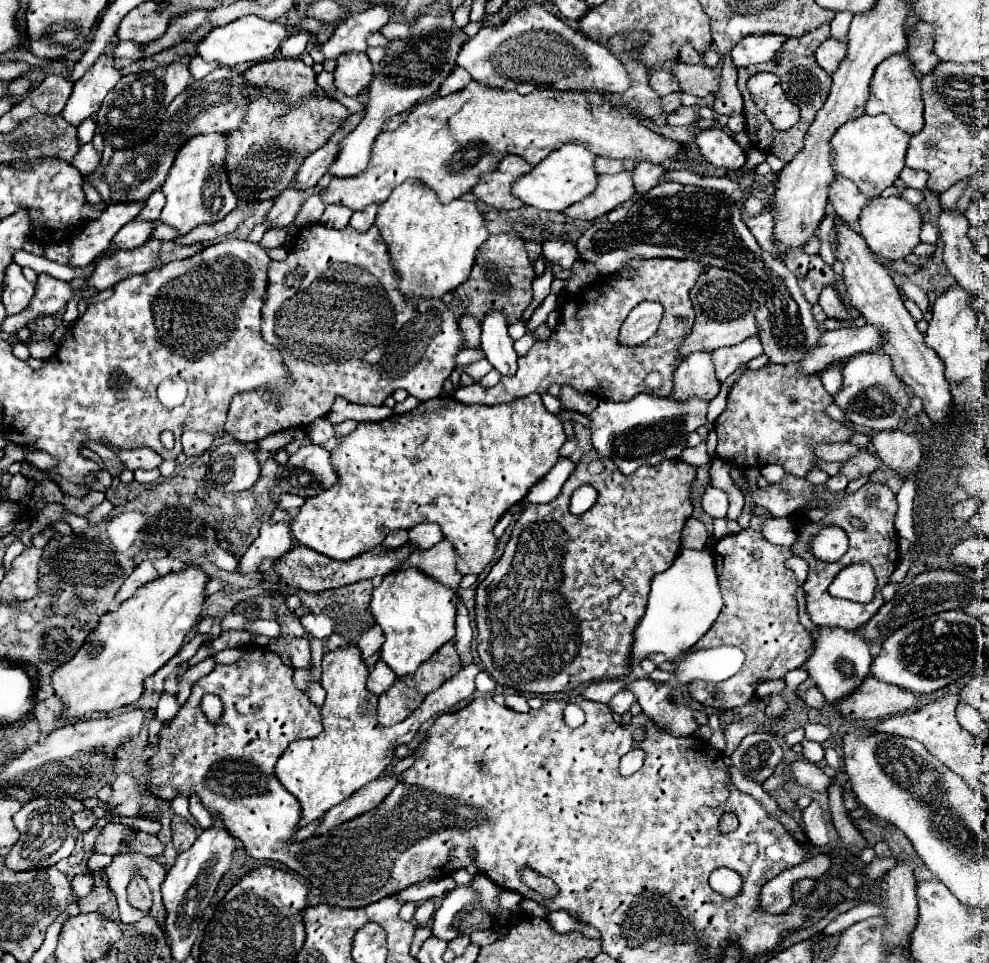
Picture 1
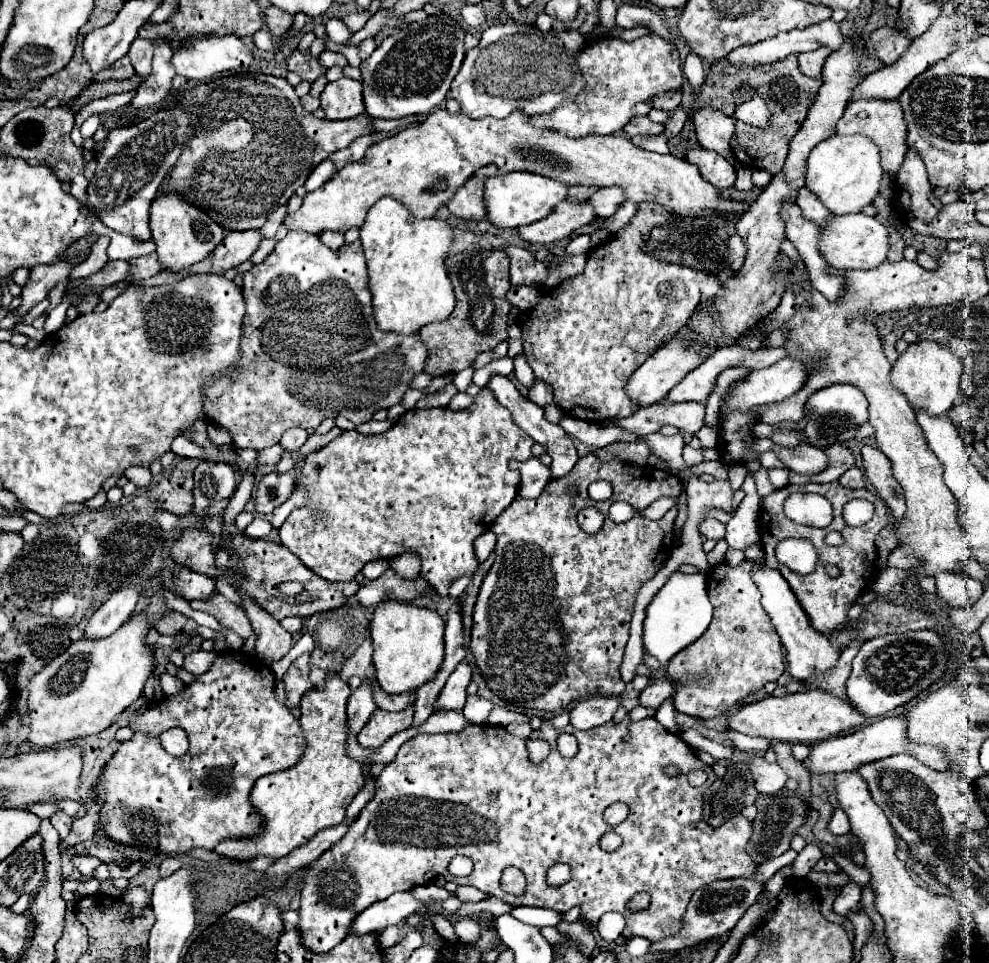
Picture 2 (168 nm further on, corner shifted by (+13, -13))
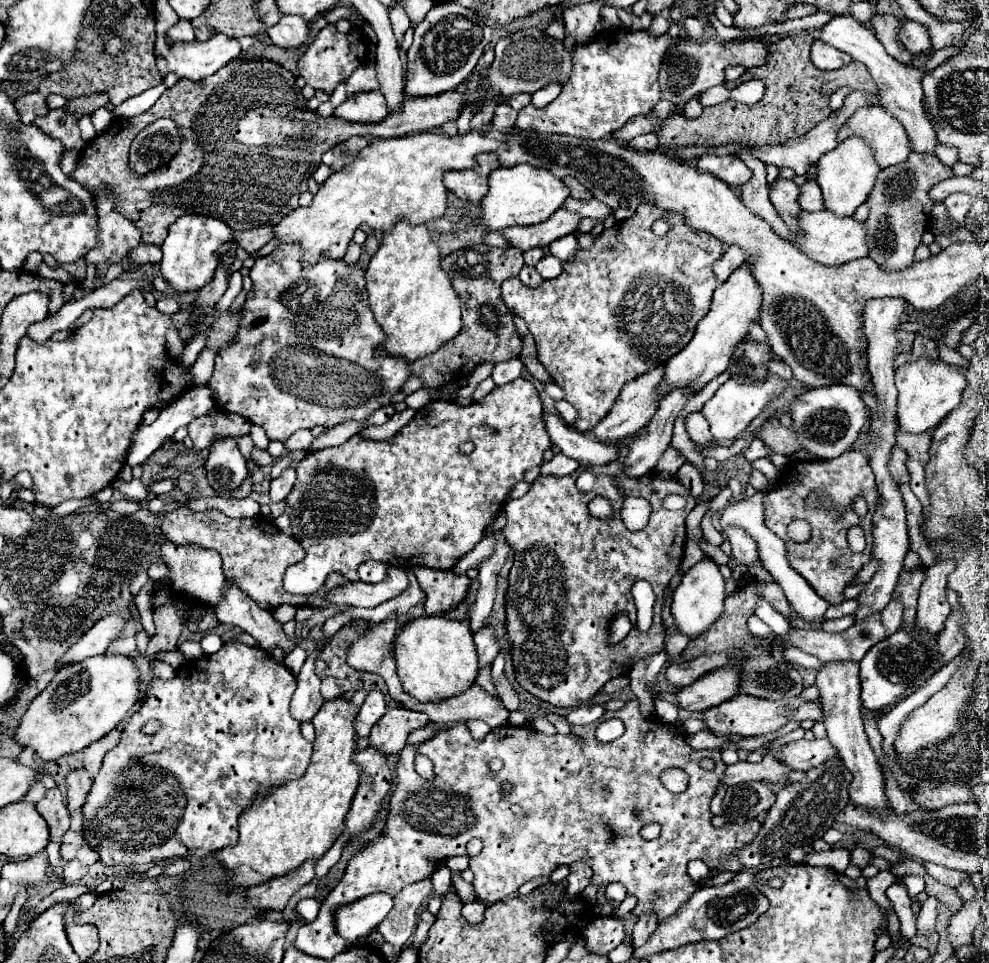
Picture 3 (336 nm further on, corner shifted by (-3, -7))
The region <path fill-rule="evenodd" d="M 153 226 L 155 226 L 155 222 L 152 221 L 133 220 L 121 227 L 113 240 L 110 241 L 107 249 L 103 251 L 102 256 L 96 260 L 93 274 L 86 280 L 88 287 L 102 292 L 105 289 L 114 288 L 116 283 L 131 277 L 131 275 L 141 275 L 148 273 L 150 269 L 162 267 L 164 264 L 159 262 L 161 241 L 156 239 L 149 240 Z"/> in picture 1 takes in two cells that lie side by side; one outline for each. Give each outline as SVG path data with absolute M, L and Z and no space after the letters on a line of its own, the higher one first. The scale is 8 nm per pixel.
M130 221L119 229L107 249L103 251L102 256L108 256L120 250L133 250L136 247L141 247L149 240L153 226L155 226L155 222L152 221Z
M147 240L141 247L133 250L120 250L96 260L95 270L87 278L88 287L102 292L114 288L114 285L131 277L148 273L150 269L162 267L159 262L161 241Z

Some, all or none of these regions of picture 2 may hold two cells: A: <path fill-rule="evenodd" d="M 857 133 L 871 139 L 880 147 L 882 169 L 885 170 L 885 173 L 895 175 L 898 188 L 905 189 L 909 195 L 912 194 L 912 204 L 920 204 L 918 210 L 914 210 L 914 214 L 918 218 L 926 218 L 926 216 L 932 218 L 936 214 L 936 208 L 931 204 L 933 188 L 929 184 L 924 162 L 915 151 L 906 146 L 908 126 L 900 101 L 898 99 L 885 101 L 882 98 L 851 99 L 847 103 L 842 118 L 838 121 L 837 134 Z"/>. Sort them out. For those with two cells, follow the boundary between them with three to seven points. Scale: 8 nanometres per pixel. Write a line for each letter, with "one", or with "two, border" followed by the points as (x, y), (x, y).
A: two, border (909, 149), (902, 162), (895, 175)

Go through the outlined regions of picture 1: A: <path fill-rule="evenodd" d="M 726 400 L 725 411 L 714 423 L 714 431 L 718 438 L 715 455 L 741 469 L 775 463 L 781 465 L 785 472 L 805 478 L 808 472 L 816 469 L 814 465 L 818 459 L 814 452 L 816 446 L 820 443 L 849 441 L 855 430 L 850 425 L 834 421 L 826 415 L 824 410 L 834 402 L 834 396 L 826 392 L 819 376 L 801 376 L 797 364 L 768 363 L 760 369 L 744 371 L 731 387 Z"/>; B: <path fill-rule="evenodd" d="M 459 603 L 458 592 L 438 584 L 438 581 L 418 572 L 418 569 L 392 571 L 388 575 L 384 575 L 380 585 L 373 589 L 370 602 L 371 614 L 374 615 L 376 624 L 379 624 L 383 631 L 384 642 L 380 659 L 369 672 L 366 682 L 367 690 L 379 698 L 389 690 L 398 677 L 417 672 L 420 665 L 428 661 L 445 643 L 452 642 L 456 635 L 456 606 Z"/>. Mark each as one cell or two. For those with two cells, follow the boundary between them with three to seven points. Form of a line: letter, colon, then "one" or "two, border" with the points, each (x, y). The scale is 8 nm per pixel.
A: one
B: two, border (380, 659), (394, 672), (397, 678)

